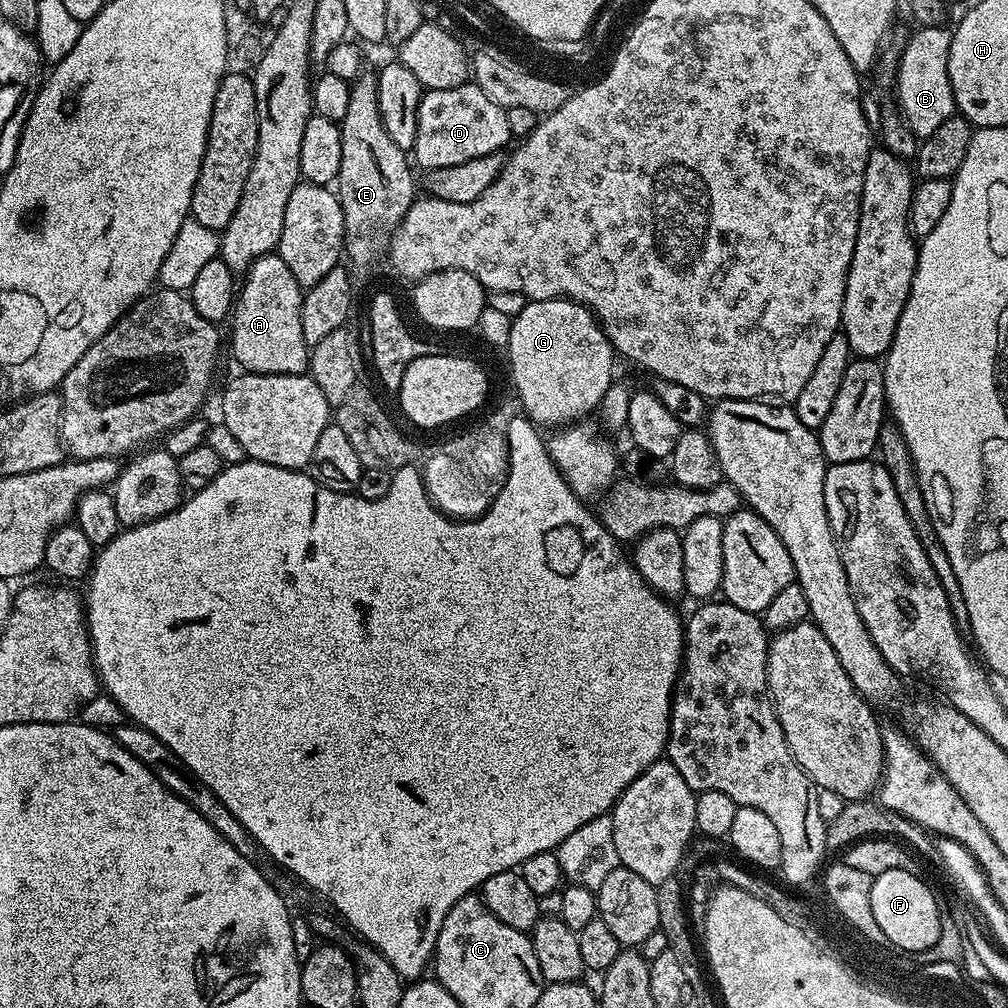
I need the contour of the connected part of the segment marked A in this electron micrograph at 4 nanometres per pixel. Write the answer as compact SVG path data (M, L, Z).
M278 254L258 258L243 273L230 317L232 356L244 372L304 374L310 346L302 338L302 289Z

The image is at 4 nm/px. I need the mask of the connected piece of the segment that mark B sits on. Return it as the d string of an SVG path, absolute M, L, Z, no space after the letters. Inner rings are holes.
M917 27L898 56L896 66L895 103L905 125L917 138L933 134L934 130L956 112L954 94L950 86L948 63L952 28Z

